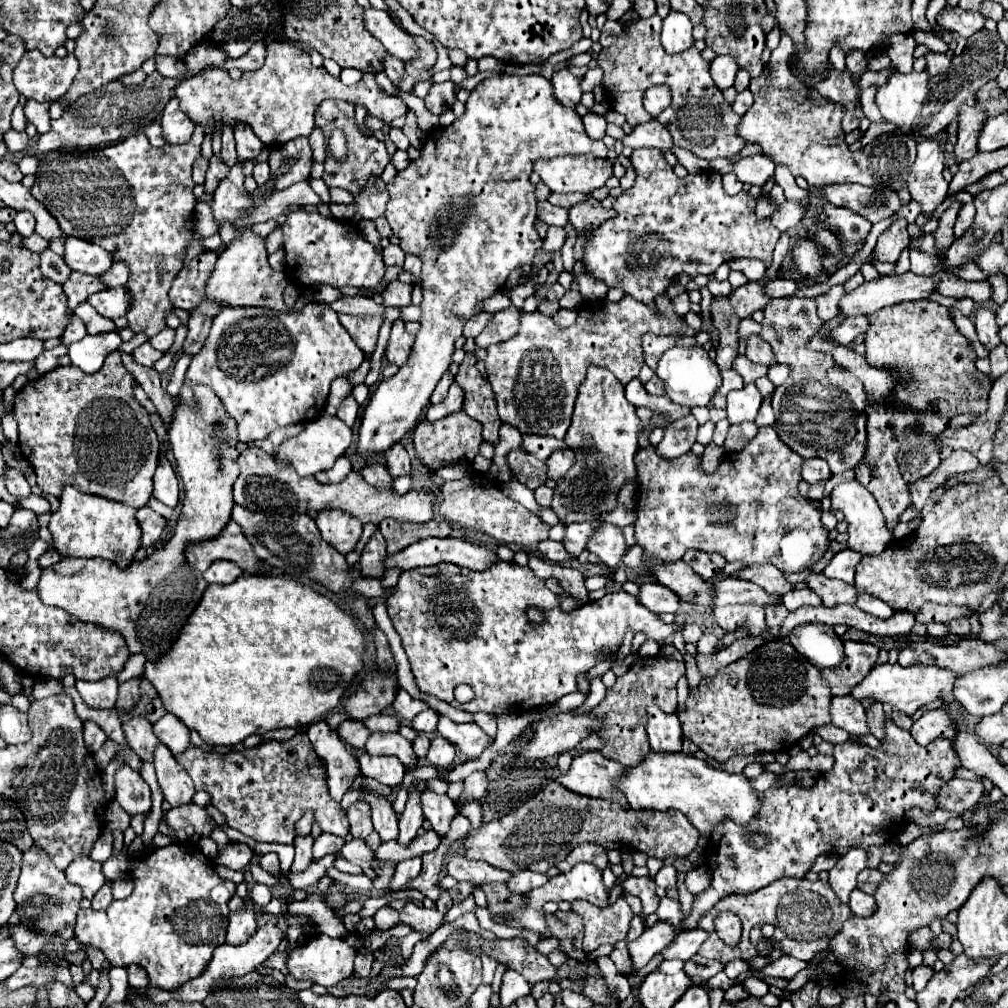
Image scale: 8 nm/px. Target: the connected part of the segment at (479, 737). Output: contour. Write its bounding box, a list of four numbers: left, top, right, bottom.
[438,715,488,759]

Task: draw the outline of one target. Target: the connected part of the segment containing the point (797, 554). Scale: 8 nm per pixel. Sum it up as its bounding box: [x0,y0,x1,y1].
[636,427,828,573]

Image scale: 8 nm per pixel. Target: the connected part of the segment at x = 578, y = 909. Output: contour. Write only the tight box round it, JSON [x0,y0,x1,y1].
[572,897,634,953]

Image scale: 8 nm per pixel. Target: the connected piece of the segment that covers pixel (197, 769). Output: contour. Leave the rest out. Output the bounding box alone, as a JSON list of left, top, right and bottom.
[176,733,350,845]

